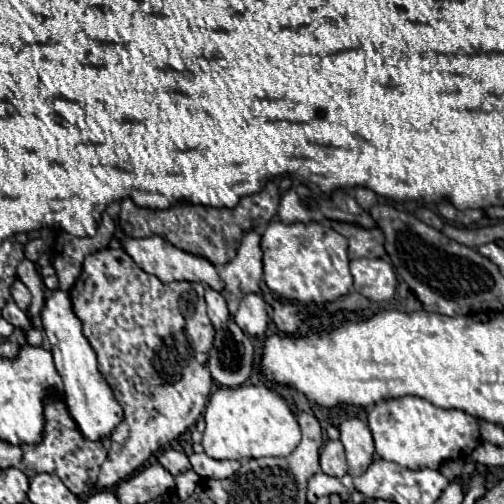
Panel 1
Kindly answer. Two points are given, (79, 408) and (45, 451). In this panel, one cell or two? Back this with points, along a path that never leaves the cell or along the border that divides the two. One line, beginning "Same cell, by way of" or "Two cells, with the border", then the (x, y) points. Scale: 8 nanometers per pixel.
Two cells, with the border (65, 401), (69, 413), (71, 414), (71, 417), (79, 426), (81, 433), (83, 433), (83, 435), (89, 441), (100, 441), (103, 439), (110, 439)

